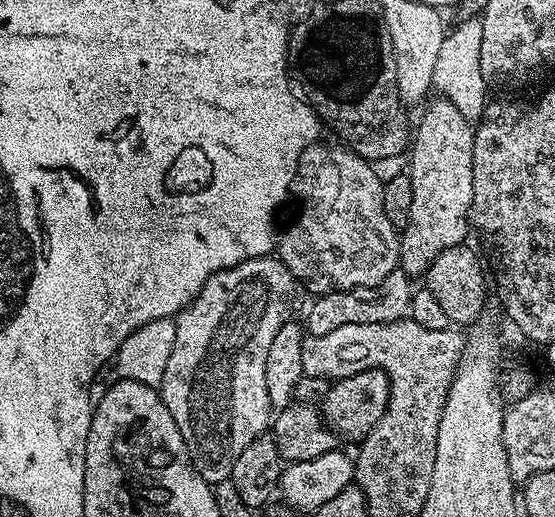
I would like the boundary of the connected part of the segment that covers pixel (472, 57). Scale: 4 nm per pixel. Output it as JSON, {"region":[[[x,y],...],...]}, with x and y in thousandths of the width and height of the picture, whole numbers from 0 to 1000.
{"region":[[[849,33],[841,41],[827,41],[822,56],[800,70],[795,99],[787,104],[787,122],[780,130],[780,172],[796,193],[816,199],[831,222],[850,238],[861,236],[872,211],[881,201],[877,188],[879,151],[867,137],[867,52],[863,33]]]}

